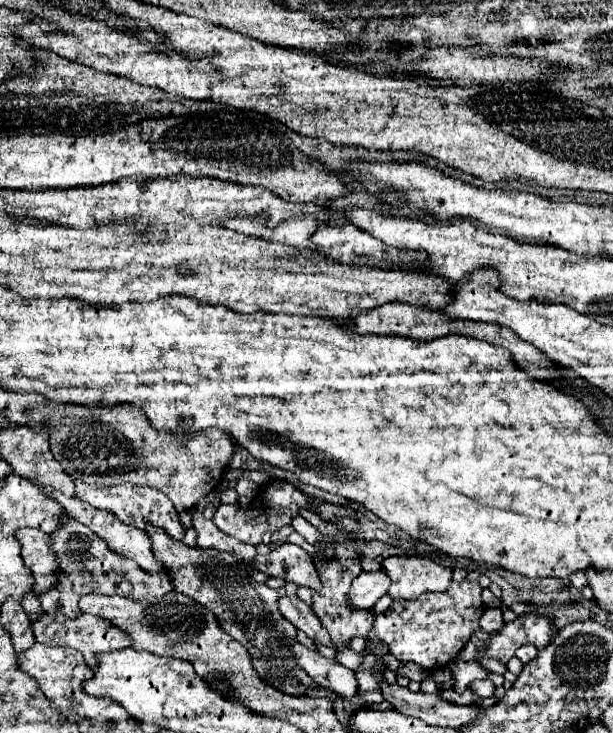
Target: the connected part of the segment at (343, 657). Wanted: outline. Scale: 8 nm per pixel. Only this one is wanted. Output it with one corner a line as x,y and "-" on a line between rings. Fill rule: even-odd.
344,647
342,651
336,651
336,655
338,655
336,661
342,663
344,667
348,667
348,669
356,669
356,667
362,665
362,655
352,651
352,649
348,649
348,647

